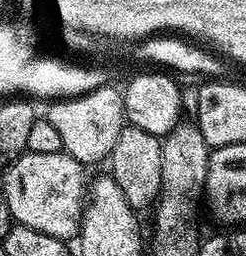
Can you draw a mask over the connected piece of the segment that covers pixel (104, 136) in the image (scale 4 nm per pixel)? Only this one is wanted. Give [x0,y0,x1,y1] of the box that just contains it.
[45,83,127,167]

